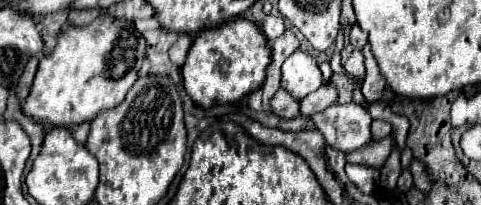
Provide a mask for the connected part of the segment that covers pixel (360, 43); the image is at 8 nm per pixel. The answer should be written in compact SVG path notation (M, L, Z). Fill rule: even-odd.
M353 24L351 32L349 32L349 40L351 40L353 48L359 48L359 50L361 50L361 48L367 44L367 34L365 34L357 24Z

